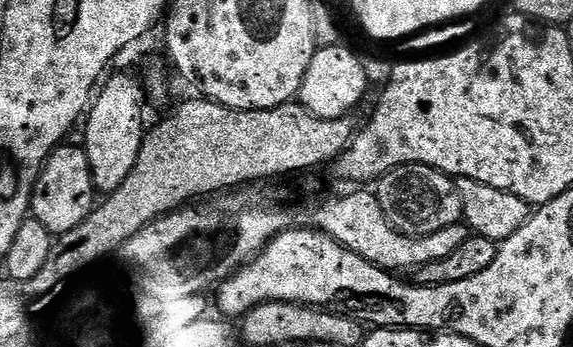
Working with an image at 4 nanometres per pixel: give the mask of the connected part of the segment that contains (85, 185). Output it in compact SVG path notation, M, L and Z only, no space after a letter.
M63 143L50 152L50 158L46 160L46 166L42 169L30 197L33 220L40 222L52 235L61 235L72 231L72 227L80 227L80 223L88 219L96 204L92 167L86 150L81 144L70 144Z

